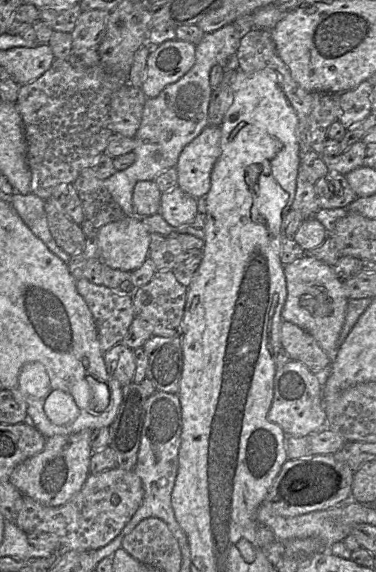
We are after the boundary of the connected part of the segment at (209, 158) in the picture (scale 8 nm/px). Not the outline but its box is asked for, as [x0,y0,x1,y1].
[177,125,221,199]

